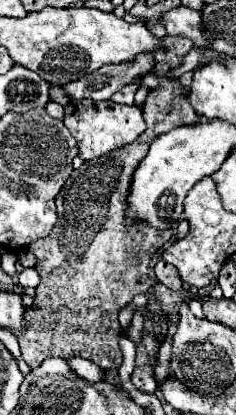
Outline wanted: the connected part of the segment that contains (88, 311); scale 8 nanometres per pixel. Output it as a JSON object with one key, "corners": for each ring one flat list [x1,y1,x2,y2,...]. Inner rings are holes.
{"corners":[[168,35,164,37,164,49,166,51,154,55,154,71,160,77,162,87,150,91,144,105,144,121,148,125,148,131,140,137,144,143,134,141,120,151,74,169,56,197,58,223,48,237,38,239,28,247,38,257,36,271,40,275,40,285,36,287,32,307,24,311,26,329,16,337,22,359,32,369,50,357,82,357,106,371,118,369,122,363,118,311,136,295,146,293,152,287,152,281,148,279,150,259,172,237,172,229,158,233,158,229,148,229,148,225,132,225,132,229,122,225,130,177,142,157,146,157,150,141,182,123,200,119,188,97,182,95,182,85,164,75,180,65,182,57,192,49,192,41]]}

